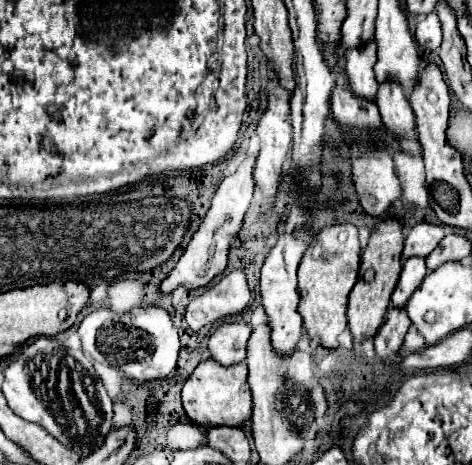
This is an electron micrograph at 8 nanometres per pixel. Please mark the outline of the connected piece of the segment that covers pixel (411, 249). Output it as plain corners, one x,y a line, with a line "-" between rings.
415,224
413,230
409,232
409,236
405,238
405,246
403,246
403,254
401,260
407,260
411,256
429,256
437,244
441,242
441,238
445,236
445,228
437,226
437,224

